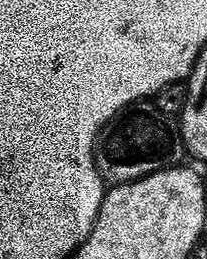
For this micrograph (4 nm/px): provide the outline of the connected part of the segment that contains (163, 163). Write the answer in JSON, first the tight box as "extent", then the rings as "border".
{"extent":[97,104,187,186],"border":[[[155,104],[131,106],[115,115],[97,137],[97,170],[102,179],[113,186],[143,180],[155,172],[172,170],[187,158],[181,127],[170,115],[159,112]]]}

